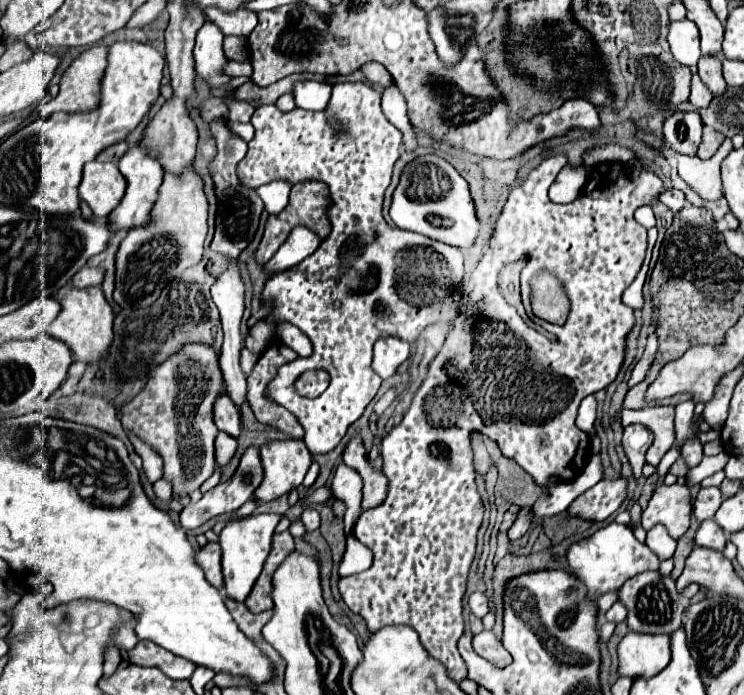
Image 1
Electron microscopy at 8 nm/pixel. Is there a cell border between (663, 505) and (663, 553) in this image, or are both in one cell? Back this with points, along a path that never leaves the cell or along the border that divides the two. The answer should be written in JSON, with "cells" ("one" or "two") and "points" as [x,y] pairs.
{"cells":"two","points":[[647,531],[656,524],[665,524],[670,536],[677,541]]}

